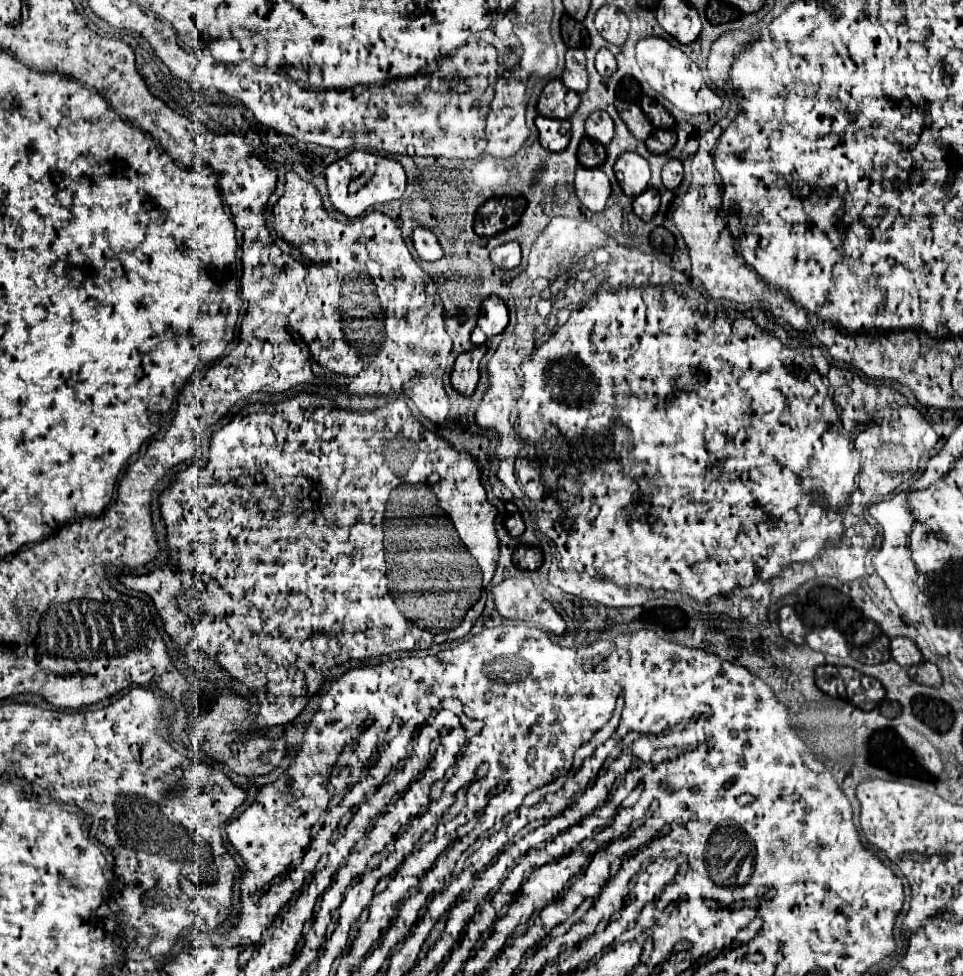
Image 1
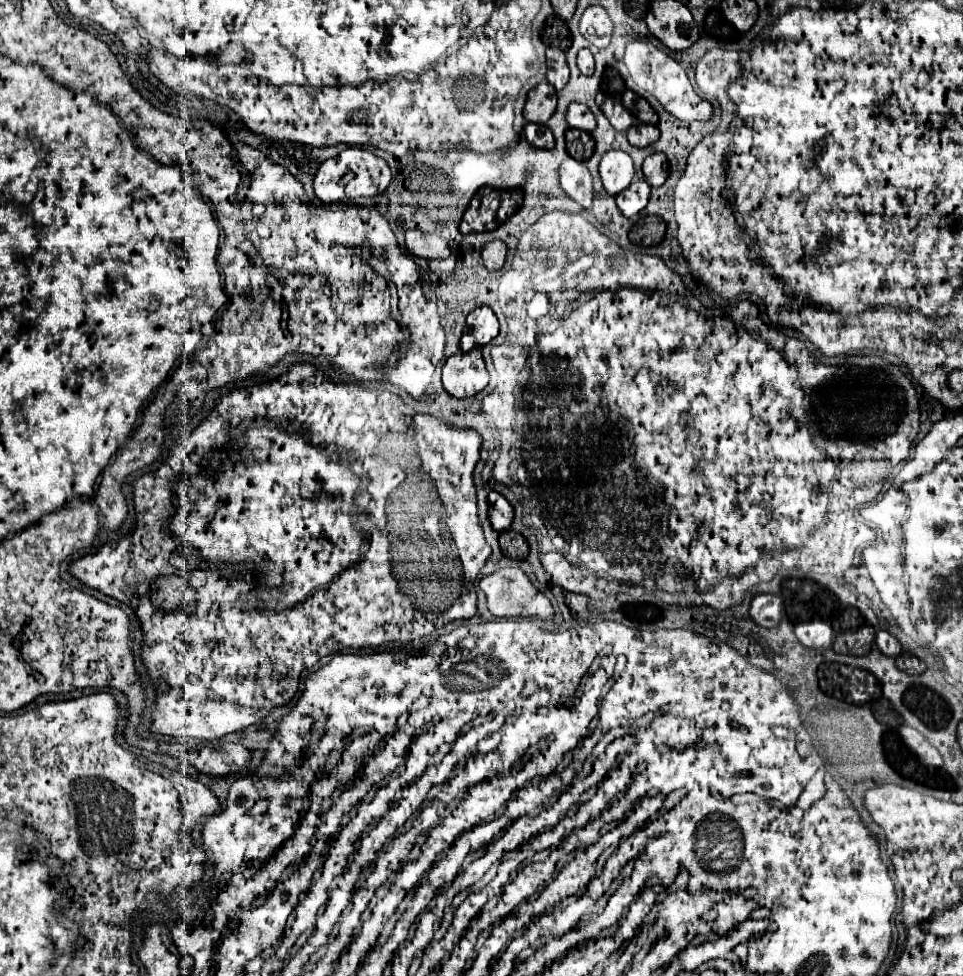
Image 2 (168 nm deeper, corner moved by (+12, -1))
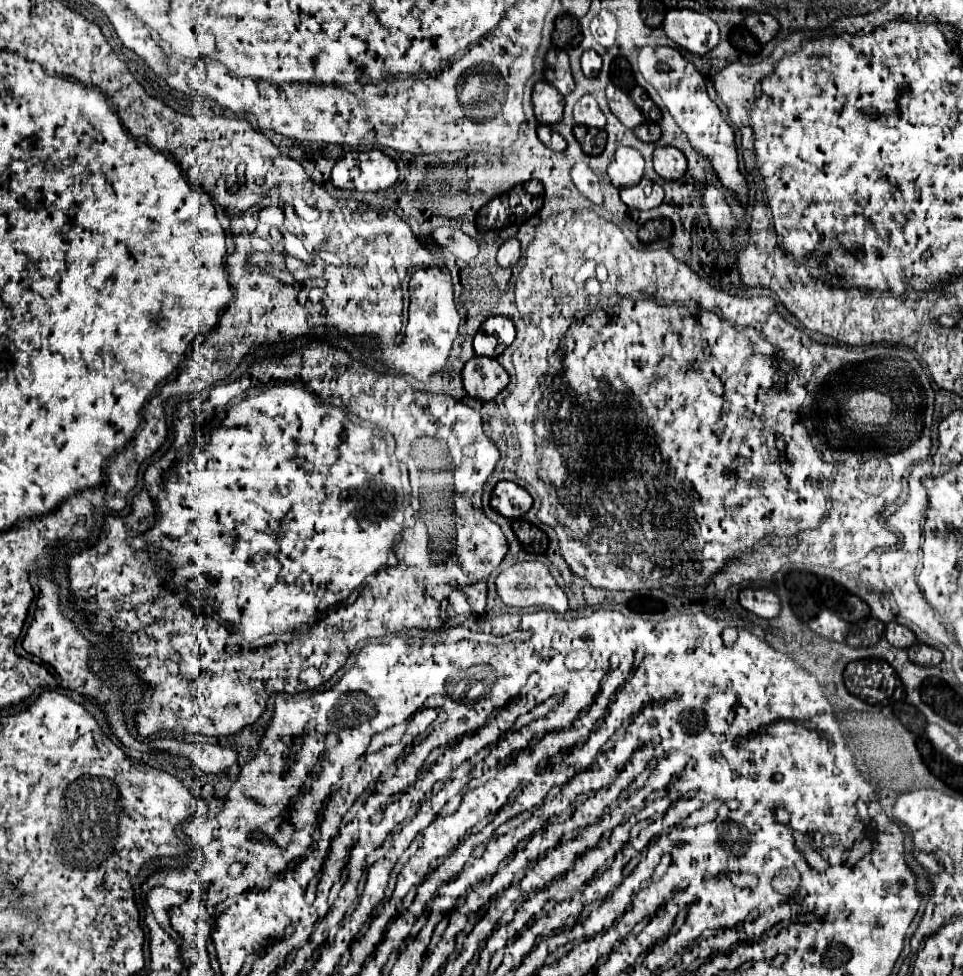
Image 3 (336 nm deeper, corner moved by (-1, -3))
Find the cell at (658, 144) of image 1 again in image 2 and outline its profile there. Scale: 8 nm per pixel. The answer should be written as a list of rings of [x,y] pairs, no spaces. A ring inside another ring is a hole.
[[[634,123],[628,131],[628,141],[634,147],[648,147],[660,139],[660,131],[656,125],[646,125],[646,123]]]

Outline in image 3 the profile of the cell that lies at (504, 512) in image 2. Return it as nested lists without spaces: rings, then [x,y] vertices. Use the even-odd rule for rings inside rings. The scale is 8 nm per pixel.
[[[499,481],[491,493],[491,507],[507,519],[519,519],[531,509],[531,495],[513,481]]]

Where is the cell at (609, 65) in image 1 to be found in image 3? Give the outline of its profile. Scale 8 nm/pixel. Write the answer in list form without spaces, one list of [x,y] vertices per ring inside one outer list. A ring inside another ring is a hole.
[[[589,49],[581,55],[581,71],[587,75],[587,77],[595,77],[601,69],[601,57],[597,51]]]

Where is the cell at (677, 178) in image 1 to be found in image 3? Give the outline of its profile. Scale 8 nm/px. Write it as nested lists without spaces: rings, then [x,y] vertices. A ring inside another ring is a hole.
[[[663,145],[657,147],[653,153],[653,167],[665,181],[675,181],[685,175],[687,159],[679,149]]]

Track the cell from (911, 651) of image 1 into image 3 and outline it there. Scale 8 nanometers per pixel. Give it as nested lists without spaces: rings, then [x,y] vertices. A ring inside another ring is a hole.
[[[891,621],[891,623],[885,625],[885,637],[887,637],[887,641],[889,641],[891,645],[903,647],[903,649],[911,647],[911,645],[917,641],[915,633],[913,633],[909,627],[905,627],[905,625],[897,623],[897,621]]]

